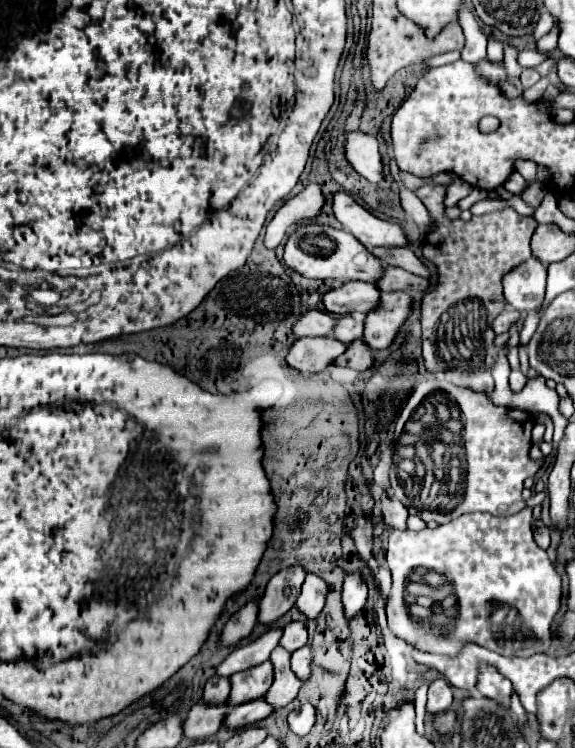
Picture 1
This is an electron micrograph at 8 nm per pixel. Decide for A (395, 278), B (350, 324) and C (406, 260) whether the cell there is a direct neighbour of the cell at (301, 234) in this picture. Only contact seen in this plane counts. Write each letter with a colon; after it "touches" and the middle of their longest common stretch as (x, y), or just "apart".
A: touches (382, 273)
B: apart
C: touches (375, 255)

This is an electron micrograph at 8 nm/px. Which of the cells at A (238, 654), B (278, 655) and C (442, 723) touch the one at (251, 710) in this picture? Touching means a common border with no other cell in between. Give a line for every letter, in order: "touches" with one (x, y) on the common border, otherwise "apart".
A: apart
B: touches (268, 704)
C: apart

